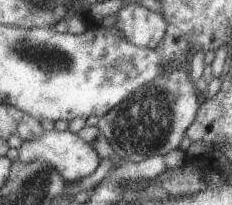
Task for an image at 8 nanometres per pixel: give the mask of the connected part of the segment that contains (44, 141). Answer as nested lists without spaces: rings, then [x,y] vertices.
[[[45,130],[39,138],[33,140],[25,140],[21,144],[19,150],[18,161],[23,163],[31,163],[33,160],[45,160],[47,164],[51,164],[65,182],[74,182],[93,174],[100,165],[101,158],[97,156],[97,152],[93,150],[93,146],[89,146],[87,142],[83,142],[77,134],[65,130],[58,132],[54,130]]]

